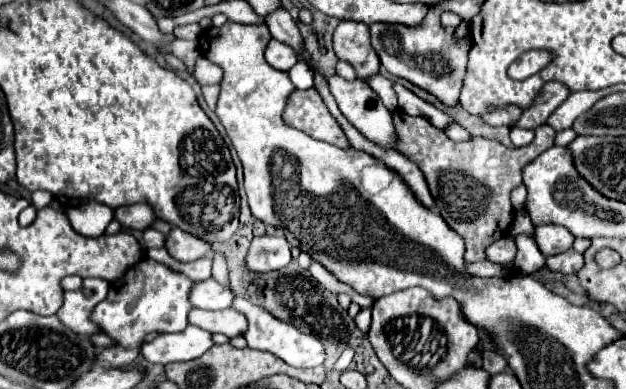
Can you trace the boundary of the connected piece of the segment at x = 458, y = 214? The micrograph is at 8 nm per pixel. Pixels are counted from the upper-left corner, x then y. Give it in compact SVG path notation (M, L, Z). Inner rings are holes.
M400 110L392 112L392 120L396 128L398 152L418 164L440 216L454 232L464 238L464 262L486 260L486 248L492 242L500 240L500 236L510 230L510 224L514 220L510 194L522 184L522 168L552 146L550 138L554 138L554 130L548 124L542 124L538 126L536 138L528 148L510 150L498 140L488 138L454 142L440 128L434 128L428 120L402 114Z

